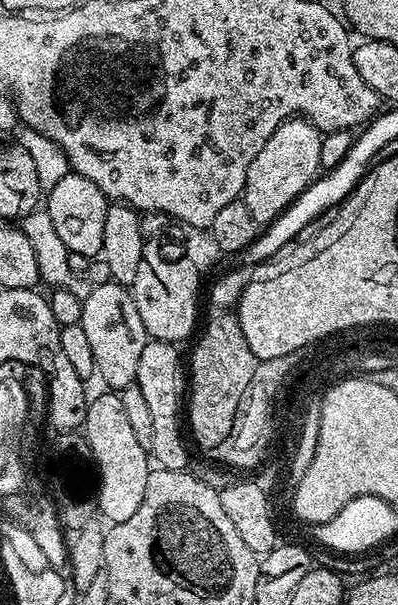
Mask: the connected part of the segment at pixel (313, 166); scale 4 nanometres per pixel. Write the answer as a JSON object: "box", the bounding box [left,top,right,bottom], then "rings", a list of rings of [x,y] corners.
{"box":[243,118,322,226],"rings":[[[304,118],[284,120],[267,138],[263,150],[255,154],[251,166],[247,166],[247,182],[243,199],[251,218],[259,226],[268,226],[317,179],[321,163],[319,146],[322,133],[317,127]]]}

